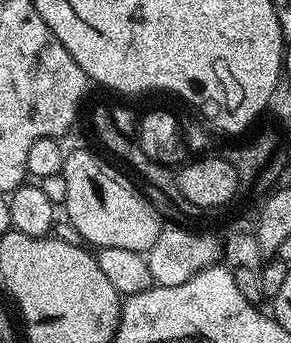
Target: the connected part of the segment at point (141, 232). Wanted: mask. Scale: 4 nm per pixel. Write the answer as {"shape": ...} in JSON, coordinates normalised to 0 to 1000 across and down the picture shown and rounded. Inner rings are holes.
{"shape":[[[237,437],[220,455],[213,504],[227,516],[227,586],[213,615],[234,624],[223,627],[230,647],[247,653],[292,711],[330,726],[447,726],[502,738],[529,703],[543,703],[557,647],[533,598],[491,580],[474,560],[450,557],[419,525],[395,522],[344,478],[323,443]]]}

